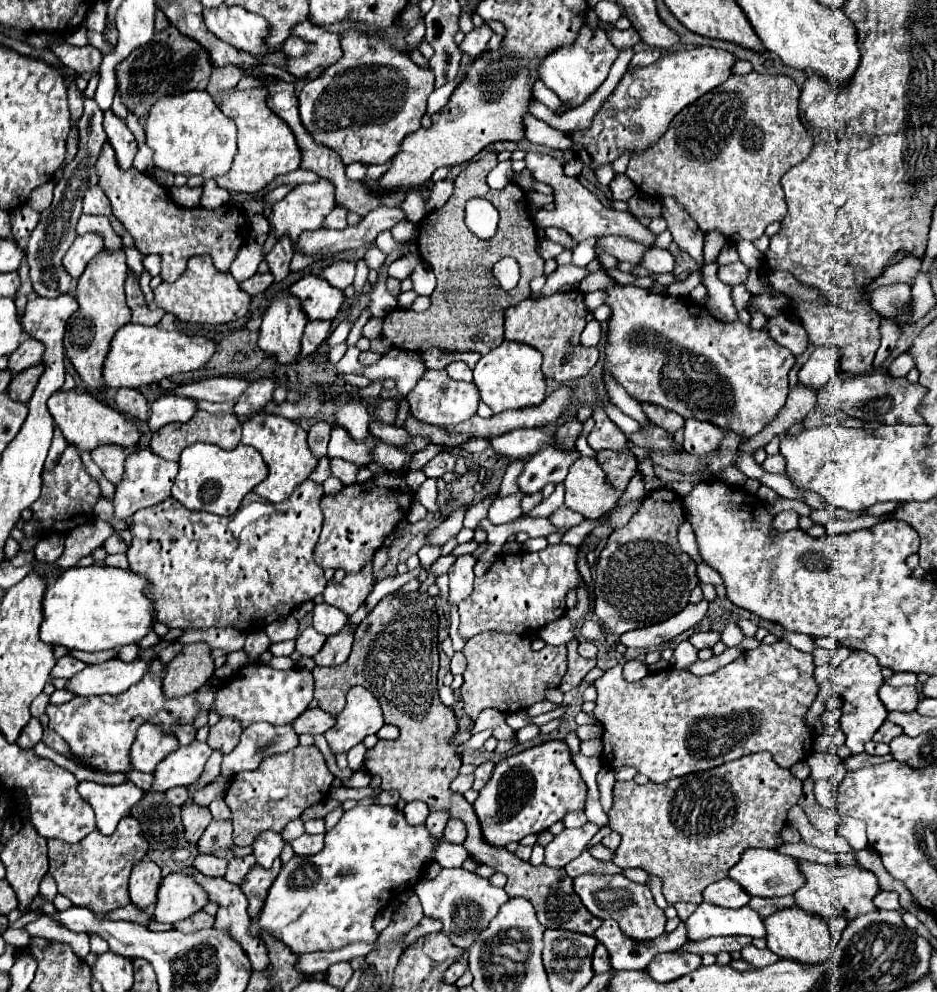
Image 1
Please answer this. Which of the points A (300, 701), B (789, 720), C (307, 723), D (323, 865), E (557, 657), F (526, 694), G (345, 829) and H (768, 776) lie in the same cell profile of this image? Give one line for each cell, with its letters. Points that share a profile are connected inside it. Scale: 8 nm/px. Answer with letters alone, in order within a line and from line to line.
A
B
C
D G
E F
H

